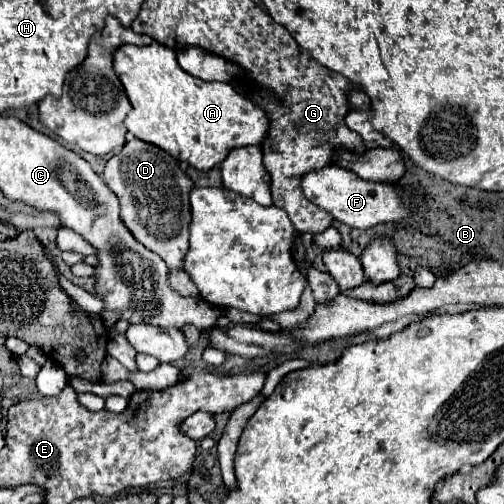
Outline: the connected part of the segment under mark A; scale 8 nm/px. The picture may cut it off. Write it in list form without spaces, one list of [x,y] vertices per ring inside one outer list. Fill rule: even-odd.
[[[152,42],[150,46],[122,46],[114,54],[114,68],[134,108],[124,120],[128,132],[148,144],[166,150],[172,158],[188,162],[200,172],[210,172],[212,168],[220,166],[230,150],[246,144],[260,144],[266,136],[268,122],[260,106],[238,94],[230,84],[204,82],[184,72],[176,62],[176,52],[168,46],[162,46],[158,42]]]

